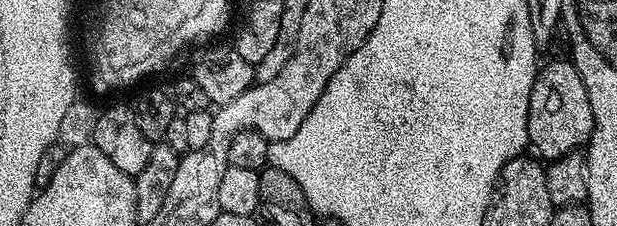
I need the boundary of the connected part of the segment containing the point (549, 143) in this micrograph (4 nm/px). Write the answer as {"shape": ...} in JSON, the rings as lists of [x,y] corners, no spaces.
{"shape":[[[573,61],[550,62],[543,65],[534,76],[530,107],[528,108],[529,145],[538,149],[537,157],[542,160],[562,158],[585,147],[594,131],[592,104],[588,104],[588,92],[584,80],[580,80]]]}

